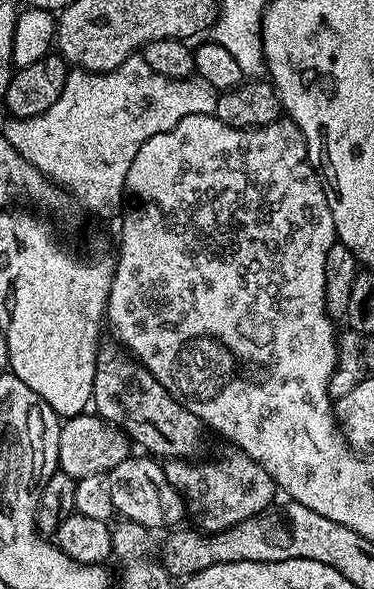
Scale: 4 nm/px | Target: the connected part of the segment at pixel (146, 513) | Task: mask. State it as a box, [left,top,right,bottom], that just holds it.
[108,454,184,530]

